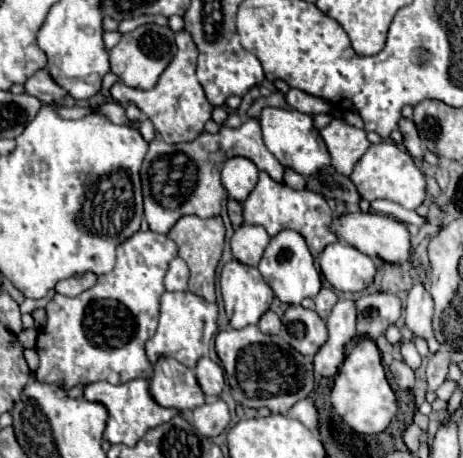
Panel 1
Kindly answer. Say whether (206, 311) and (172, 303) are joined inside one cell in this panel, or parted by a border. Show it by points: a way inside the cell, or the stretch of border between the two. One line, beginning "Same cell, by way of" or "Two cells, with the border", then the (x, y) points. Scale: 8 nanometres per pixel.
Same cell, by way of (195, 317), (188, 319)

